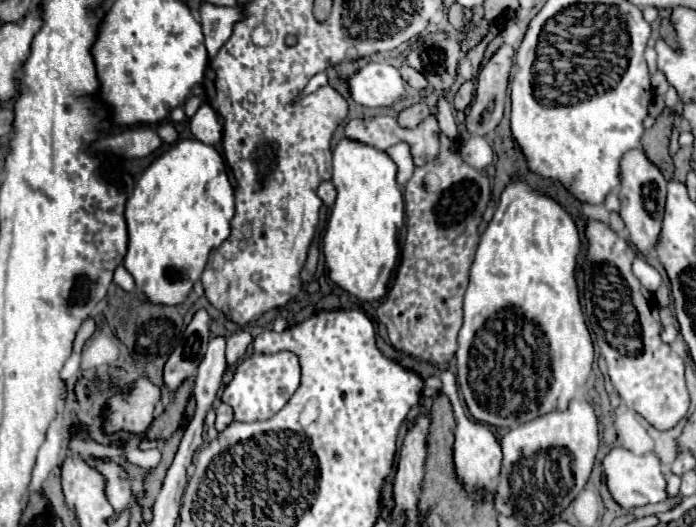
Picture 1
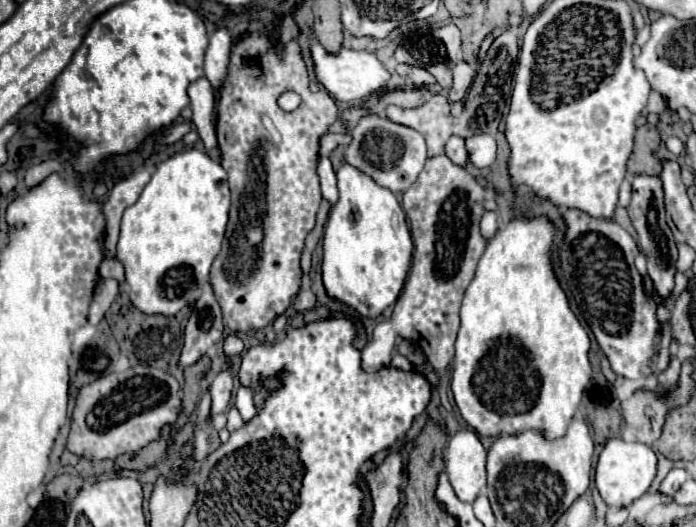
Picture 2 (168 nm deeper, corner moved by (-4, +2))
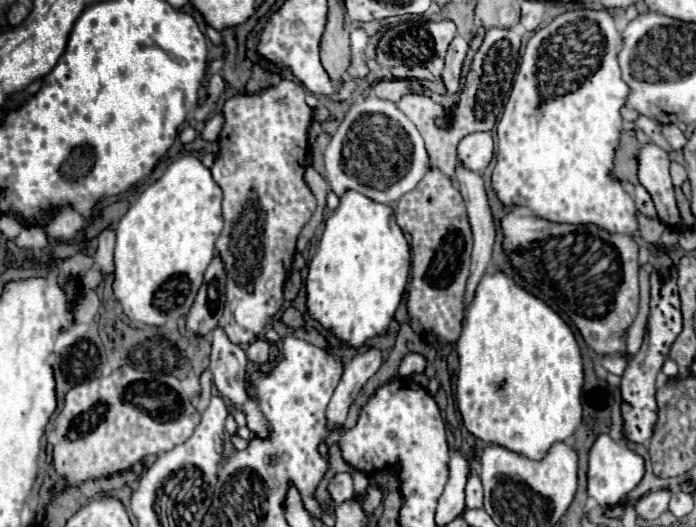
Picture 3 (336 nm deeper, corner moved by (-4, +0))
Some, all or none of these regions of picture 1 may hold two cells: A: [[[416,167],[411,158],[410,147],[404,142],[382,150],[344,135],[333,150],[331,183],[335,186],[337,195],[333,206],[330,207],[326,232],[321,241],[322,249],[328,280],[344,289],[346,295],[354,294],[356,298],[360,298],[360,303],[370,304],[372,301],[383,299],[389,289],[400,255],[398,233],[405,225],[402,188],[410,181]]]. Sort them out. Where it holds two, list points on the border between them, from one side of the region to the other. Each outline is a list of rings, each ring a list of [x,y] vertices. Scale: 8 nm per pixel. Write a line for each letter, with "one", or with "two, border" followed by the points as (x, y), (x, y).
A: two, border (386, 150), (385, 152), (397, 167), (395, 180), (401, 188)

